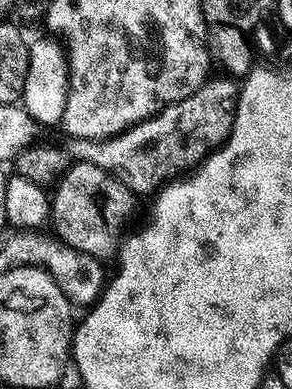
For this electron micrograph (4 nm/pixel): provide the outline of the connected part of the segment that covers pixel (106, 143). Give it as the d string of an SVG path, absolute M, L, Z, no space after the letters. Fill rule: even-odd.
M212 76L186 100L178 100L170 104L165 110L160 110L152 118L139 122L113 138L74 138L69 137L66 143L69 159L72 162L89 162L102 168L112 178L118 179L127 190L137 196L155 195L156 191L169 182L195 171L205 158L209 158L228 141L230 132L234 128L236 109L240 103L240 86L230 77Z

